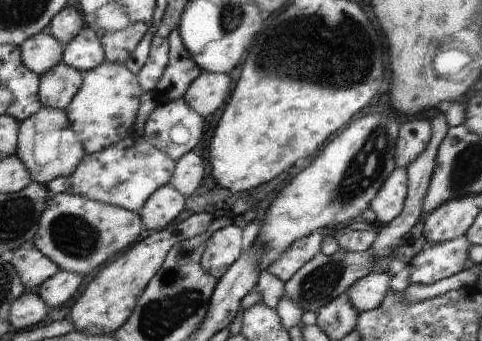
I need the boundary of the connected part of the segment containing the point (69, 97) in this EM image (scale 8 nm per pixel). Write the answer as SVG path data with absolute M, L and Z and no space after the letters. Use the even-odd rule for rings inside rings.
M62 62L40 78L40 100L48 108L68 110L82 86L84 72Z

